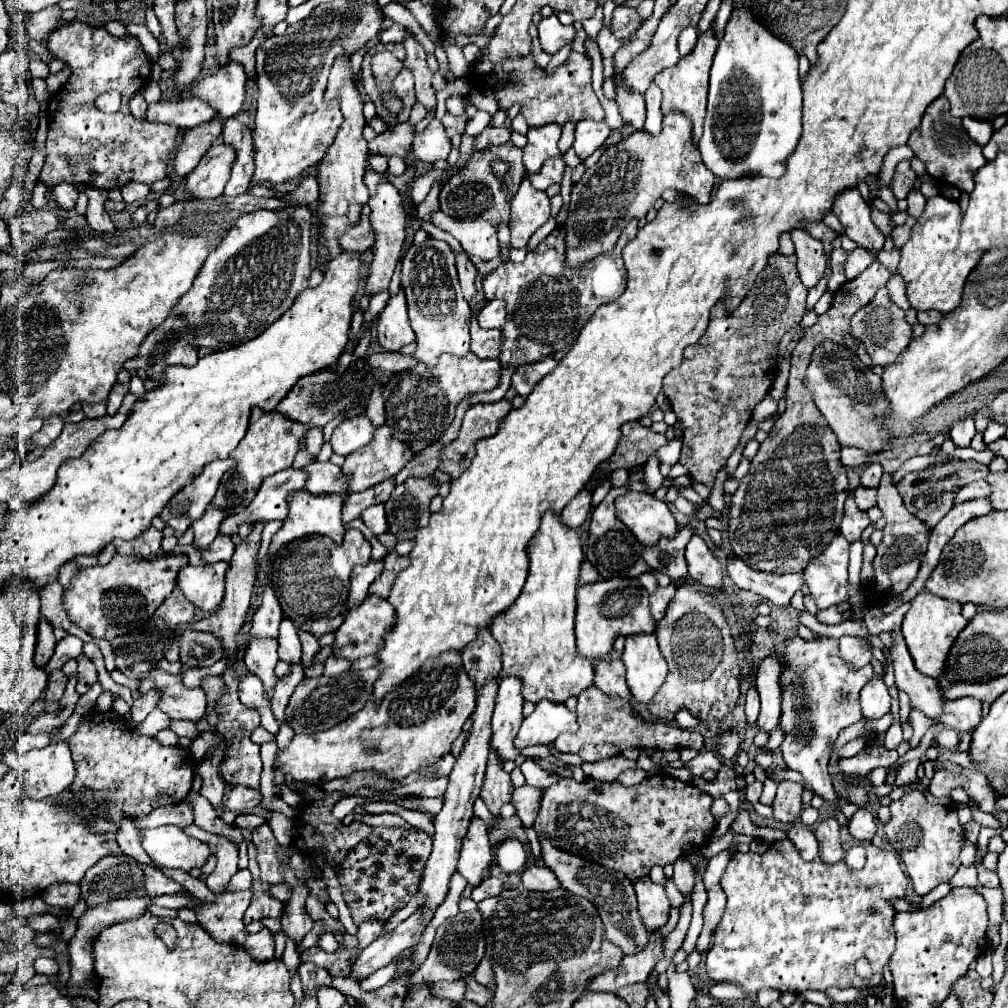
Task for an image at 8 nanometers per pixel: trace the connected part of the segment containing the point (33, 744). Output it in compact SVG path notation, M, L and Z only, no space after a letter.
M23 734L19 740L17 740L17 744L15 744L15 750L19 752L19 754L25 754L25 752L29 752L29 750L33 750L33 748L43 748L43 746L47 746L51 740L51 734L37 734L37 736L31 736L31 734Z

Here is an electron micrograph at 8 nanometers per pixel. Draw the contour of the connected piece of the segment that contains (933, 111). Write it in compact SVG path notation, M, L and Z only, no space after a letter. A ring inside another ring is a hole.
M945 96L937 98L929 104L929 108L923 114L921 124L911 132L907 146L915 152L915 156L925 164L925 170L935 180L945 180L953 186L957 186L961 192L971 194L975 182L975 172L987 164L983 156L983 148L969 138L965 128L961 126L961 118L953 118L949 112L949 100Z

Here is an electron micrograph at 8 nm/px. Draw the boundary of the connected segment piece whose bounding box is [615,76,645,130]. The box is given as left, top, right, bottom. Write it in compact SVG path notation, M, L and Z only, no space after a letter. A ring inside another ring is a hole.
M621 76L615 78L617 88L617 104L619 104L619 112L625 124L631 124L635 130L641 130L645 124L645 100L639 94L633 94L631 90L627 90L625 86L621 86Z

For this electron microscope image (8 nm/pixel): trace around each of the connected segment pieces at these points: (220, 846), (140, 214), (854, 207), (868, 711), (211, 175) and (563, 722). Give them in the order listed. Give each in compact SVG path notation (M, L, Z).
M195 826L193 834L207 842L211 852L215 854L217 858L217 866L213 870L213 874L207 876L207 886L213 894L221 894L225 892L231 876L237 872L237 846L233 842L229 842L227 838L223 836L217 836L217 834L211 834L211 832L205 832L201 828Z
M151 200L151 202L147 202L145 206L139 206L139 208L135 210L135 214L133 214L133 222L135 222L135 224L143 224L143 222L147 220L147 214L149 214L151 210L157 210L157 208L159 208L157 200Z
M857 188L845 190L845 194L837 196L837 202L833 204L833 214L841 220L841 224L845 226L845 234L859 248L873 250L875 254L883 250L885 236L873 224L871 210Z
M873 674L867 686L861 690L861 710L865 718L881 718L891 710L889 688L883 682L883 674Z
M225 144L211 146L209 154L199 162L199 166L185 176L187 200L215 200L223 194L223 188L231 174L231 164L235 160L233 150Z
M541 700L535 706L535 712L527 716L519 728L515 738L515 746L519 750L533 744L553 744L553 740L561 732L577 730L577 714L569 712L565 704Z

